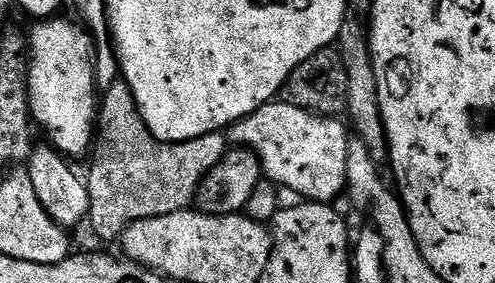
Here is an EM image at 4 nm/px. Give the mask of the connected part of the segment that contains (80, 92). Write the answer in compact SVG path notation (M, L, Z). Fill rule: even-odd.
M59 18L45 20L28 31L28 98L34 123L47 130L48 141L67 158L83 157L90 151L98 119L99 92L95 81L94 45L92 37L78 24Z

